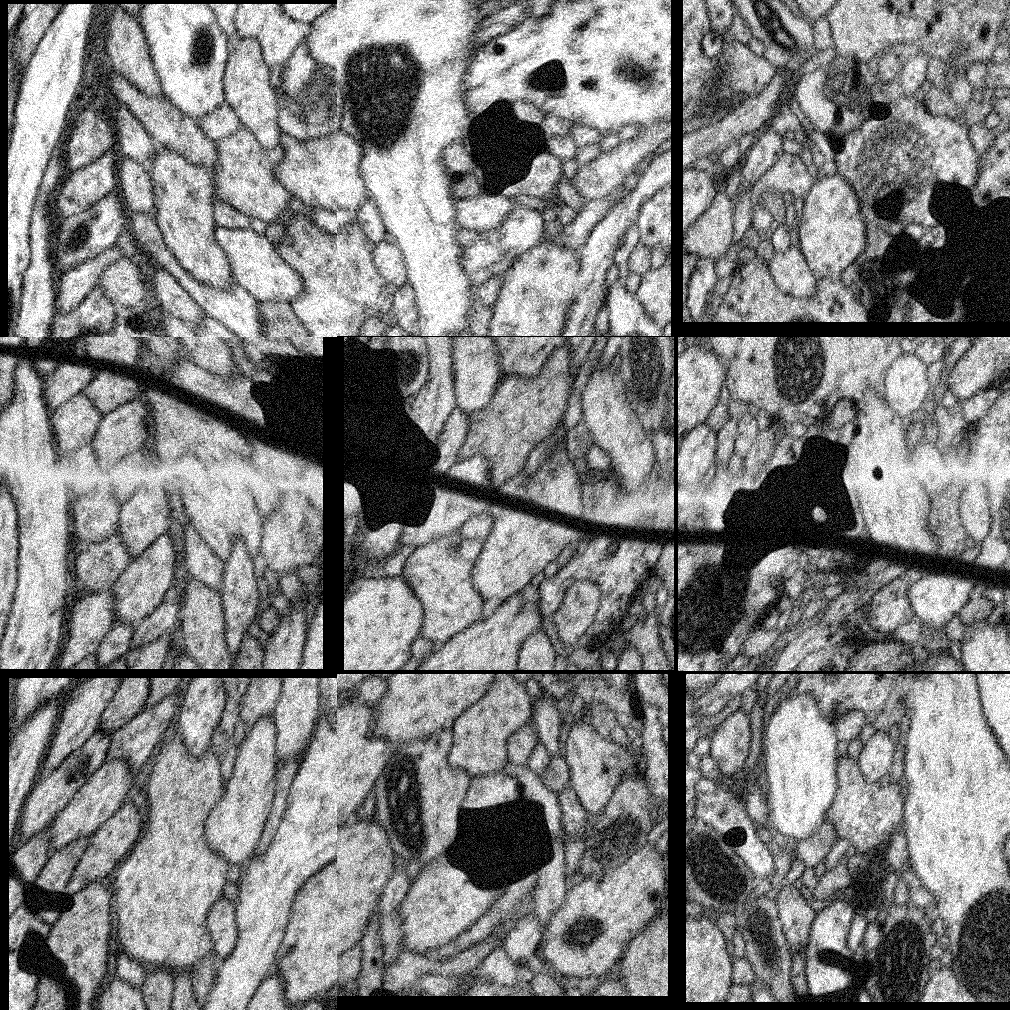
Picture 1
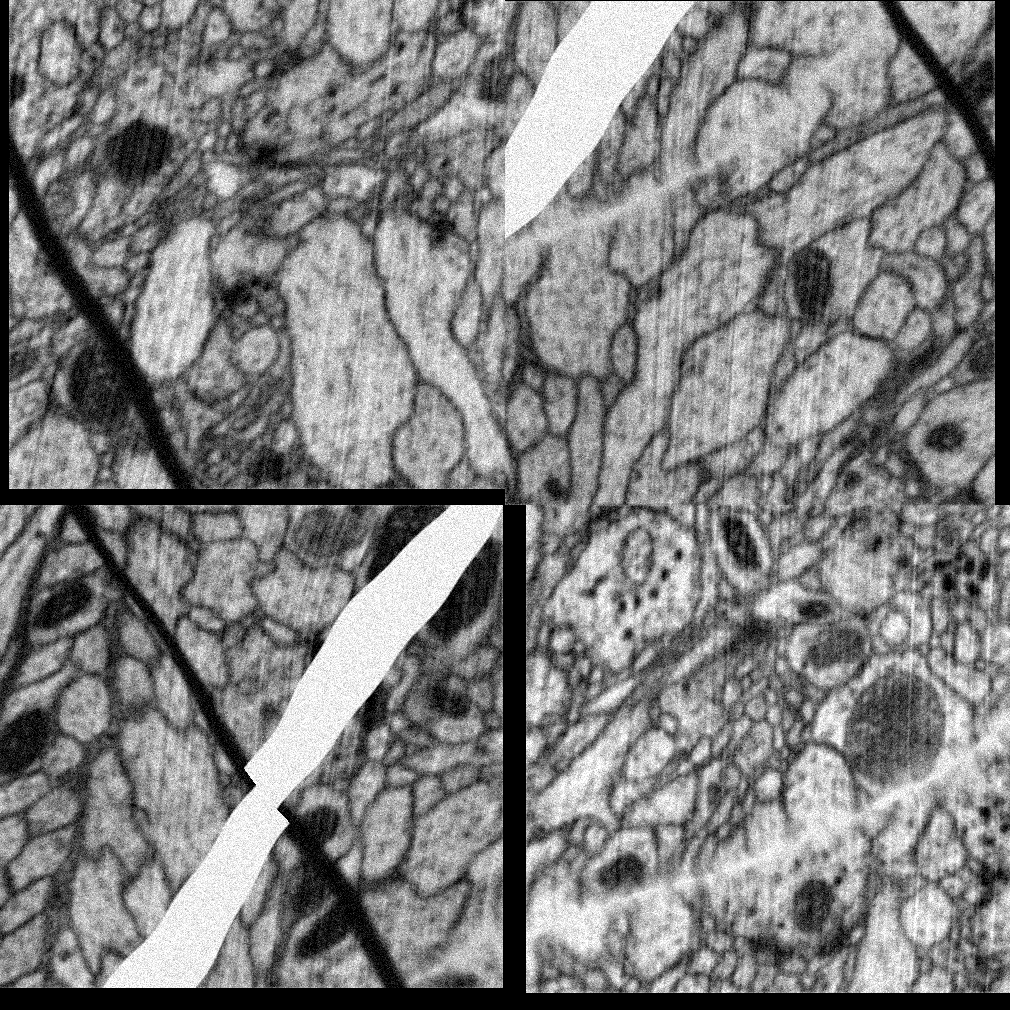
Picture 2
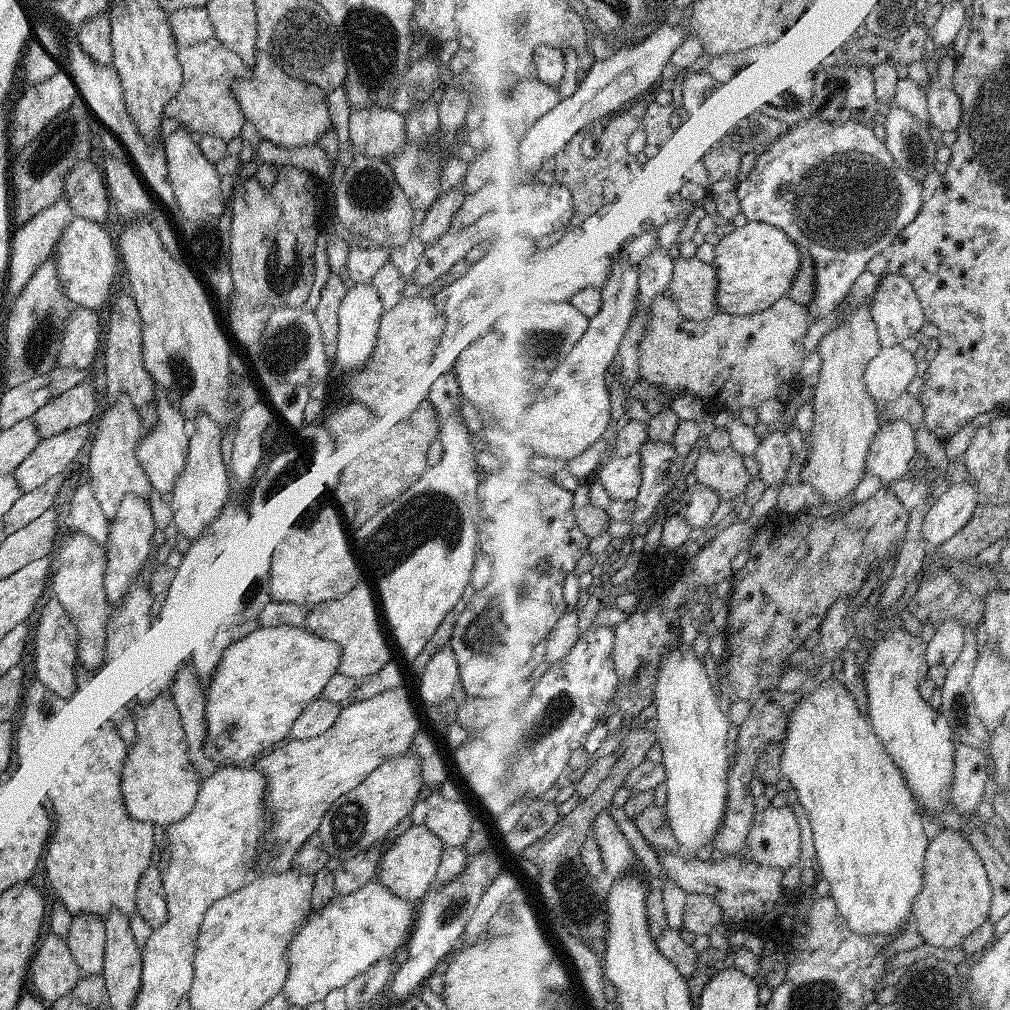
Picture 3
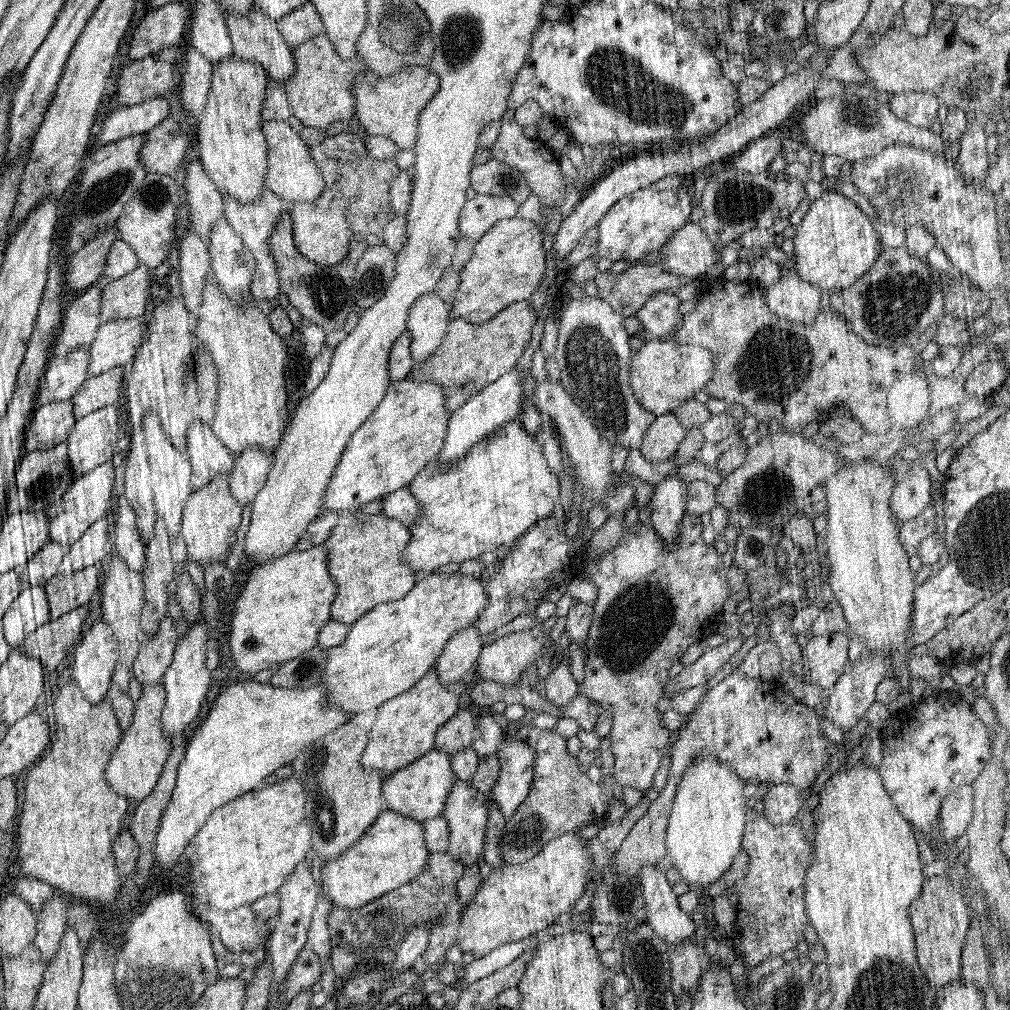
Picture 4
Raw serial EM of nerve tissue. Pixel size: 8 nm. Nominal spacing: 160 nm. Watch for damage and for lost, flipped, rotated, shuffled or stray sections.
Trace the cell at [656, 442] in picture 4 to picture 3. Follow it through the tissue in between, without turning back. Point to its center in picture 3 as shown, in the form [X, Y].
[623, 477]

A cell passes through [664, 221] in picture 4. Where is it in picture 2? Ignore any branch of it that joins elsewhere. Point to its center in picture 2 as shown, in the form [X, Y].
[655, 751]

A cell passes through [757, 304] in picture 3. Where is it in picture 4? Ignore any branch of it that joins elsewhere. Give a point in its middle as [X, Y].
[836, 245]

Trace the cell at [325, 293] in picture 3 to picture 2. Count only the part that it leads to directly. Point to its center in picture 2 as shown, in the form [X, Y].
[365, 788]

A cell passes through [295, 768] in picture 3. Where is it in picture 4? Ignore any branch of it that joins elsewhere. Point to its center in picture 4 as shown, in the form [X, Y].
[389, 649]

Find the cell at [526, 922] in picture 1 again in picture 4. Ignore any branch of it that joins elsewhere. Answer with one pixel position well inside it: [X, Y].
[411, 947]

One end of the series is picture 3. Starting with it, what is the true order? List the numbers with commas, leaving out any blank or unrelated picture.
3, 2, 1, 4

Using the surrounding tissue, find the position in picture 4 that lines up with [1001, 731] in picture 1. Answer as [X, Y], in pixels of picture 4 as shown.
[897, 803]

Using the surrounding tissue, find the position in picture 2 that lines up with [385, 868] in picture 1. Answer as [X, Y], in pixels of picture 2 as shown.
[792, 353]

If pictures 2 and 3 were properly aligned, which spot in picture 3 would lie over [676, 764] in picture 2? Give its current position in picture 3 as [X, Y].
[583, 225]

